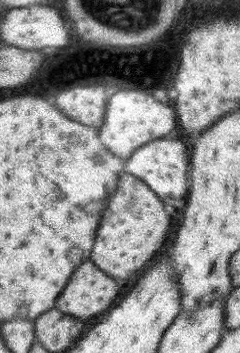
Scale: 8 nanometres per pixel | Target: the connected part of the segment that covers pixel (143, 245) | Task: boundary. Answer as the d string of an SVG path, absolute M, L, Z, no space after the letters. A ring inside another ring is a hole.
M130 173L120 175L116 193L110 197L108 209L98 227L96 243L92 249L92 261L110 277L132 279L136 271L146 267L146 263L156 255L170 229L170 217L164 211L164 205L152 190L141 180Z

